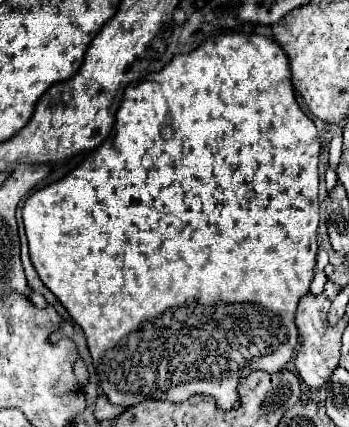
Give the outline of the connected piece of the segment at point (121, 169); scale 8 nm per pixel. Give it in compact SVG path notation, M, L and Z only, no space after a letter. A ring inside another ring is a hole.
M224 33L206 39L198 49L176 55L162 71L126 87L116 111L116 123L110 139L88 153L84 161L62 181L56 181L24 203L22 217L30 243L30 259L44 285L66 307L76 325L82 327L92 363L106 397L114 405L130 407L146 399L168 399L180 403L196 393L208 393L216 399L218 409L230 411L238 401L236 387L250 371L282 371L292 359L298 345L294 311L298 301L308 293L318 253L318 157L320 139L312 119L298 107L286 53L278 43L262 35Z

